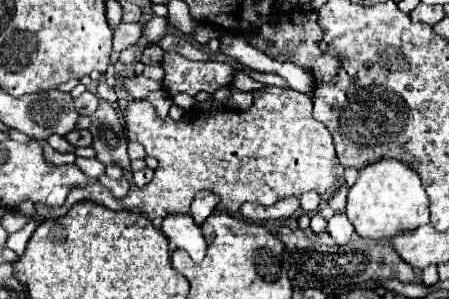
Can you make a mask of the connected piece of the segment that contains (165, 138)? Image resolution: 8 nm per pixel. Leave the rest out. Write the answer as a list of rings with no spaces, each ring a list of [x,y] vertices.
[[[265,86],[263,90],[253,92],[253,106],[247,112],[235,112],[235,110],[211,110],[207,114],[187,114],[181,120],[167,118],[165,122],[157,118],[155,108],[147,100],[129,100],[129,104],[123,108],[123,118],[127,126],[129,140],[139,142],[145,152],[153,158],[157,158],[159,168],[155,170],[153,180],[145,188],[131,188],[129,194],[123,200],[115,200],[113,194],[99,184],[97,180],[85,188],[77,188],[71,192],[65,200],[65,204],[57,210],[51,210],[47,206],[37,204],[37,212],[43,218],[57,218],[63,216],[73,204],[91,200],[95,204],[103,204],[111,210],[121,208],[141,208],[145,210],[149,220],[165,218],[167,214],[187,214],[191,202],[199,192],[213,192],[219,196],[217,210],[223,210],[227,214],[237,214],[241,204],[245,202],[257,202],[263,206],[271,206],[287,196],[301,196],[305,192],[317,190],[317,194],[323,198],[325,194],[333,194],[337,188],[337,156],[333,148],[333,138],[319,120],[313,118],[313,100],[307,94],[301,94],[291,88],[277,88],[277,86]]]

